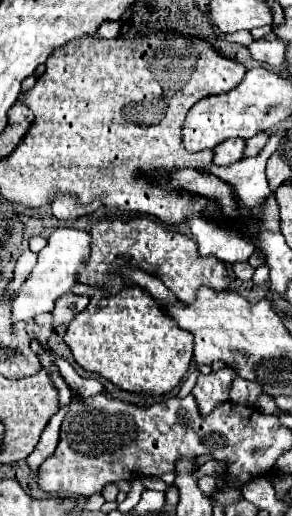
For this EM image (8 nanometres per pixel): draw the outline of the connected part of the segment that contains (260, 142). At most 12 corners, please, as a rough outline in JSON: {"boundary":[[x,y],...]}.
{"boundary":[[270,132],[246,140],[244,156],[258,154],[268,144]]}

